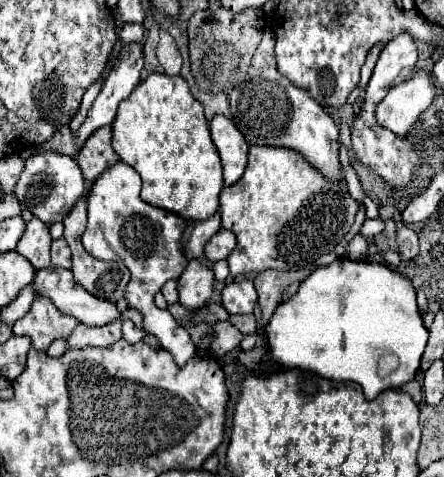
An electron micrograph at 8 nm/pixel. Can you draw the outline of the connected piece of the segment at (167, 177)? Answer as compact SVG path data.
M150 73L138 85L138 89L120 103L112 125L112 147L124 163L132 165L140 173L142 177L140 197L146 203L178 213L184 219L208 219L218 211L218 195L224 187L220 157L210 139L204 107L192 97L188 83L180 75L170 77L164 73Z

